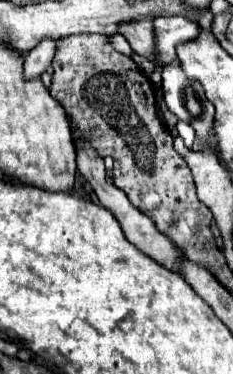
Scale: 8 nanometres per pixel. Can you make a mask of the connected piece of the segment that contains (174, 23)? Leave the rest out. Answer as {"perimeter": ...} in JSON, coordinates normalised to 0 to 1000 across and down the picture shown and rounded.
{"perimeter":[[[678,45],[661,51],[661,88],[678,104],[678,131],[695,131],[695,163],[678,174],[738,168],[755,158],[755,126],[833,110],[858,94],[858,67],[815,45]]]}

